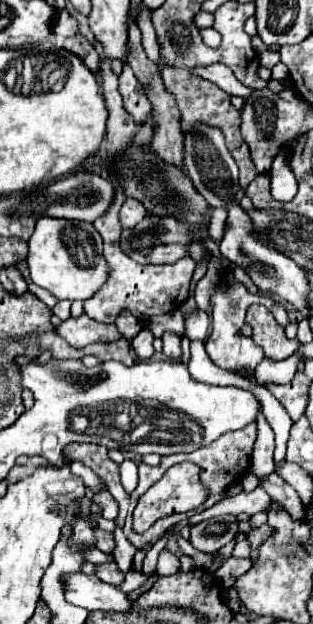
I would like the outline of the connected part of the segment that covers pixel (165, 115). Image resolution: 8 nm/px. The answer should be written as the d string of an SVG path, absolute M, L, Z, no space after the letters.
M131 25L131 29L129 29L129 43L127 45L129 45L127 61L129 61L131 69L135 71L135 77L143 85L147 99L153 105L153 139L151 139L151 145L155 149L155 153L159 153L159 157L163 157L165 161L171 161L173 165L179 165L183 169L183 131L181 131L181 123L179 123L181 117L179 117L179 109L175 103L175 95L165 89L163 79L161 79L161 71L157 69L157 65L153 61L147 59L143 45L141 45L141 31L135 29L135 25Z

